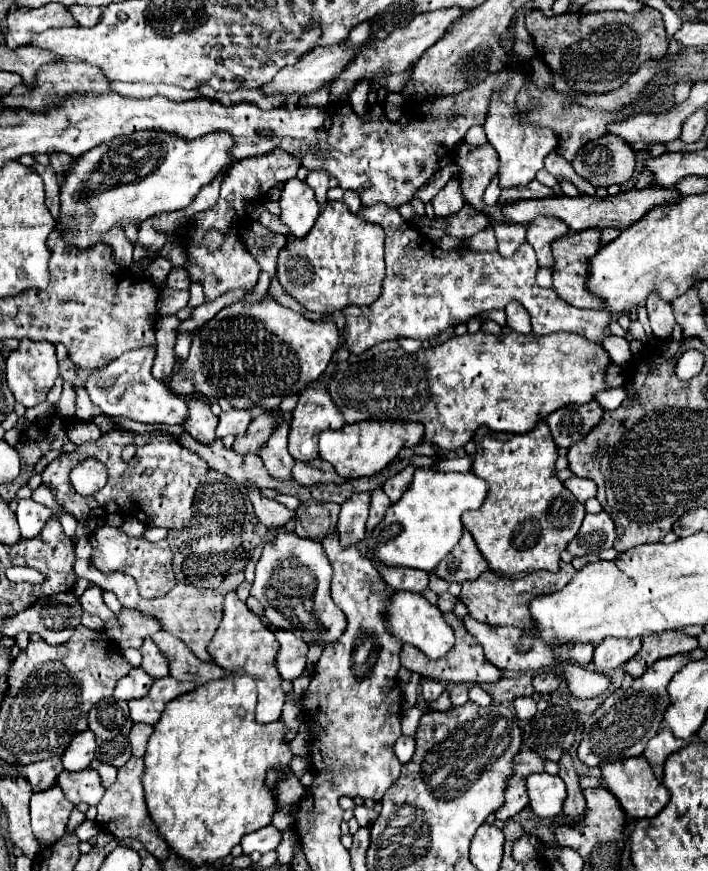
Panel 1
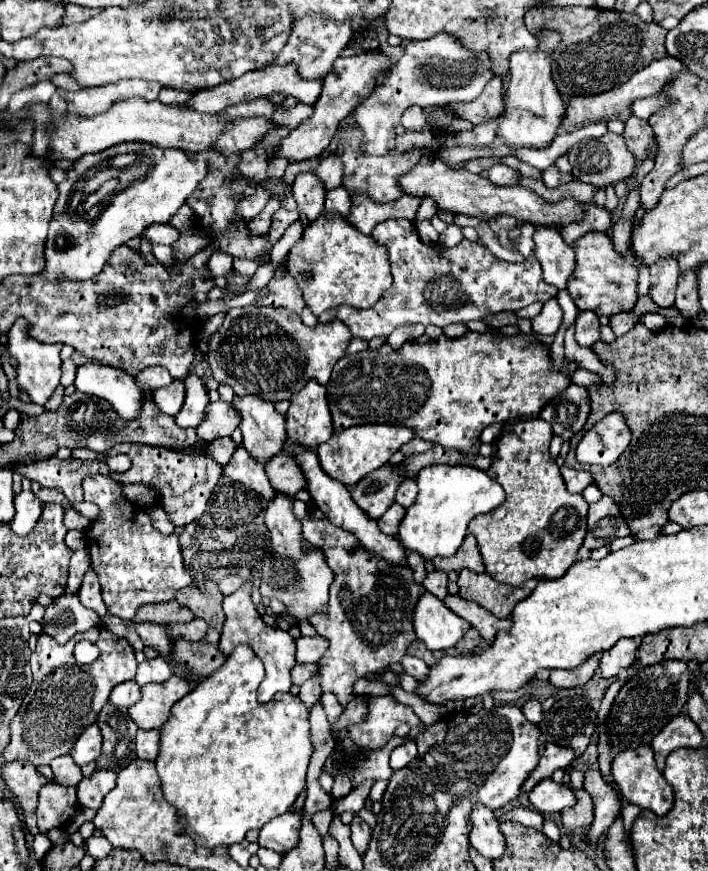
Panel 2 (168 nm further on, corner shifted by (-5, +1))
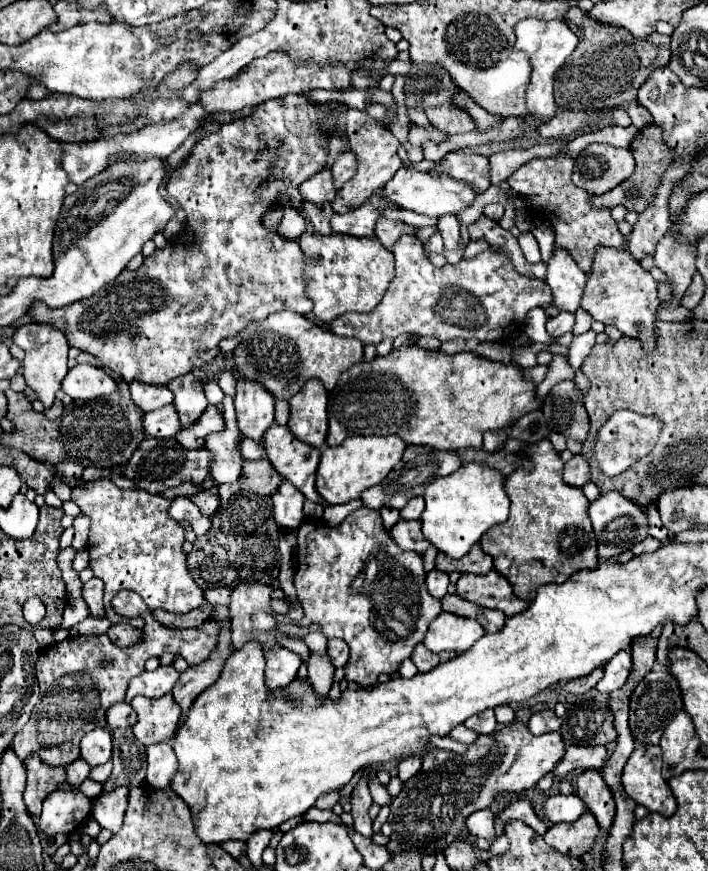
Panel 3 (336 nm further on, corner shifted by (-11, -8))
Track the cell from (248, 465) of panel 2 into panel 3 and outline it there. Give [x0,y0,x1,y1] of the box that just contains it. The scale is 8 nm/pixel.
[204,396,242,484]

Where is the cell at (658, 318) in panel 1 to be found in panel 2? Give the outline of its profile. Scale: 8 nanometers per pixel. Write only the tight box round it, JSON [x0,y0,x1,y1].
[650,259,680,307]

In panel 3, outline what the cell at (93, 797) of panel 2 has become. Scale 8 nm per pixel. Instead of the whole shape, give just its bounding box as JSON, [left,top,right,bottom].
[92,788,128,834]

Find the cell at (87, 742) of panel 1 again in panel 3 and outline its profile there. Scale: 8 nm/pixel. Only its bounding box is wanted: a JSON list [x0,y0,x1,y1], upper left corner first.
[80,728,112,766]

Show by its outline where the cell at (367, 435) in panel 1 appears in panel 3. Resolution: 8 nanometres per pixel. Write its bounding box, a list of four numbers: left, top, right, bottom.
[316,436,406,504]

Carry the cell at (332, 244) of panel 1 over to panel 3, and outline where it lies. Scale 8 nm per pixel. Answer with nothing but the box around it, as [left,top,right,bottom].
[302,234,394,324]

